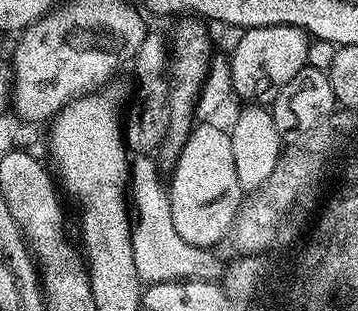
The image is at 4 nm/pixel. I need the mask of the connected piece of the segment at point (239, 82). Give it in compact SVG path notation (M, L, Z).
M277 24L263 28L248 28L241 33L234 56L230 61L230 83L233 91L243 96L246 102L272 102L276 94L300 70L307 67L306 59L311 37L292 24Z

